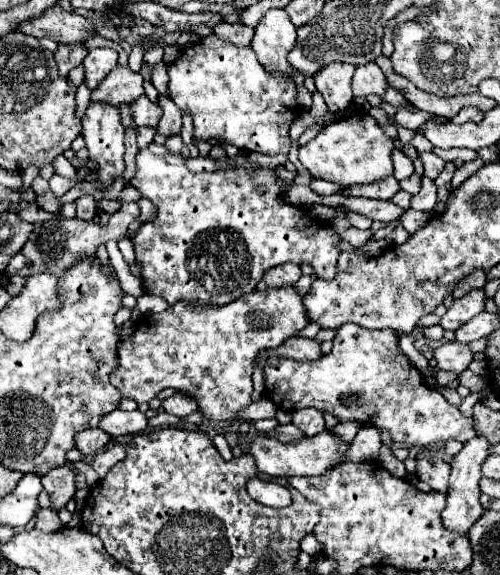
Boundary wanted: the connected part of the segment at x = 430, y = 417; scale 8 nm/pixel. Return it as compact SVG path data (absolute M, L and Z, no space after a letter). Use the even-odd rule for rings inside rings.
M346 323L336 329L332 351L318 361L294 361L270 355L264 363L264 387L264 395L280 409L314 407L338 417L342 423L372 423L388 429L394 441L428 445L454 439L466 443L476 435L474 419L462 415L458 407L422 381L422 375L402 353L396 333L390 329L372 331Z

